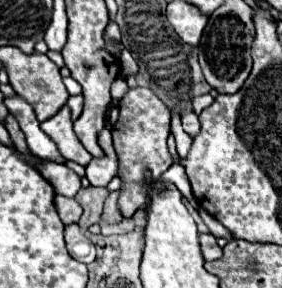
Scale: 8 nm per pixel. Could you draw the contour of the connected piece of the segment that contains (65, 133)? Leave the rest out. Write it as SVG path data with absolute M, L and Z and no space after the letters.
M64 105L54 117L50 117L48 121L40 123L42 131L58 145L60 153L64 155L64 159L68 161L76 161L80 165L88 165L90 161L90 153L86 153L86 149L82 149L82 143L78 141L76 133L72 131L72 119L70 119L70 109L68 105Z

